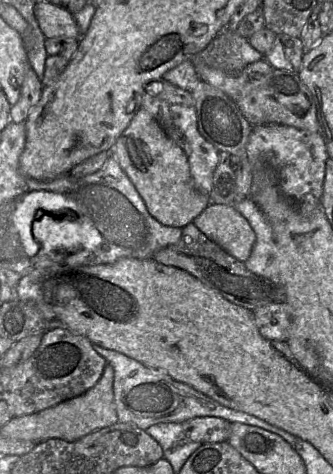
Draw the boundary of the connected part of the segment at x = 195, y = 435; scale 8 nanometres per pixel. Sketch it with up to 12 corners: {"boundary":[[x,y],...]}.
{"boundary":[[203,417],[181,424],[188,440],[227,442],[232,423]]}

